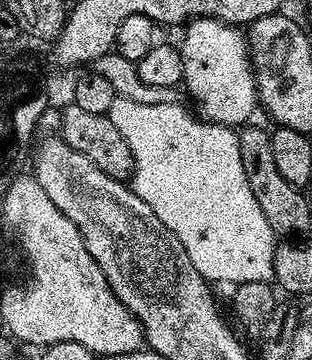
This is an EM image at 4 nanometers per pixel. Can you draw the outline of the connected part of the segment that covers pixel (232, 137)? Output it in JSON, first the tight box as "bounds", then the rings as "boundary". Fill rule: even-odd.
{"bounds":[109,97,277,287],"boundary":[[[116,97],[109,116],[113,127],[117,127],[117,131],[121,131],[131,152],[133,172],[130,174],[129,184],[138,197],[145,199],[145,203],[149,203],[149,207],[153,207],[157,219],[161,219],[161,223],[165,223],[165,227],[177,238],[181,247],[185,247],[185,255],[189,255],[189,263],[193,263],[193,267],[197,267],[199,274],[208,283],[228,281],[228,286],[234,287],[241,283],[253,283],[254,281],[270,282],[275,276],[273,259],[275,258],[277,234],[269,227],[269,223],[265,219],[265,211],[261,211],[257,199],[253,199],[253,191],[249,191],[249,179],[245,179],[245,167],[241,163],[238,132],[230,125],[214,125],[213,122],[194,112],[191,114],[185,106],[186,104],[183,103],[177,105],[173,103],[133,103],[133,99]]]}

